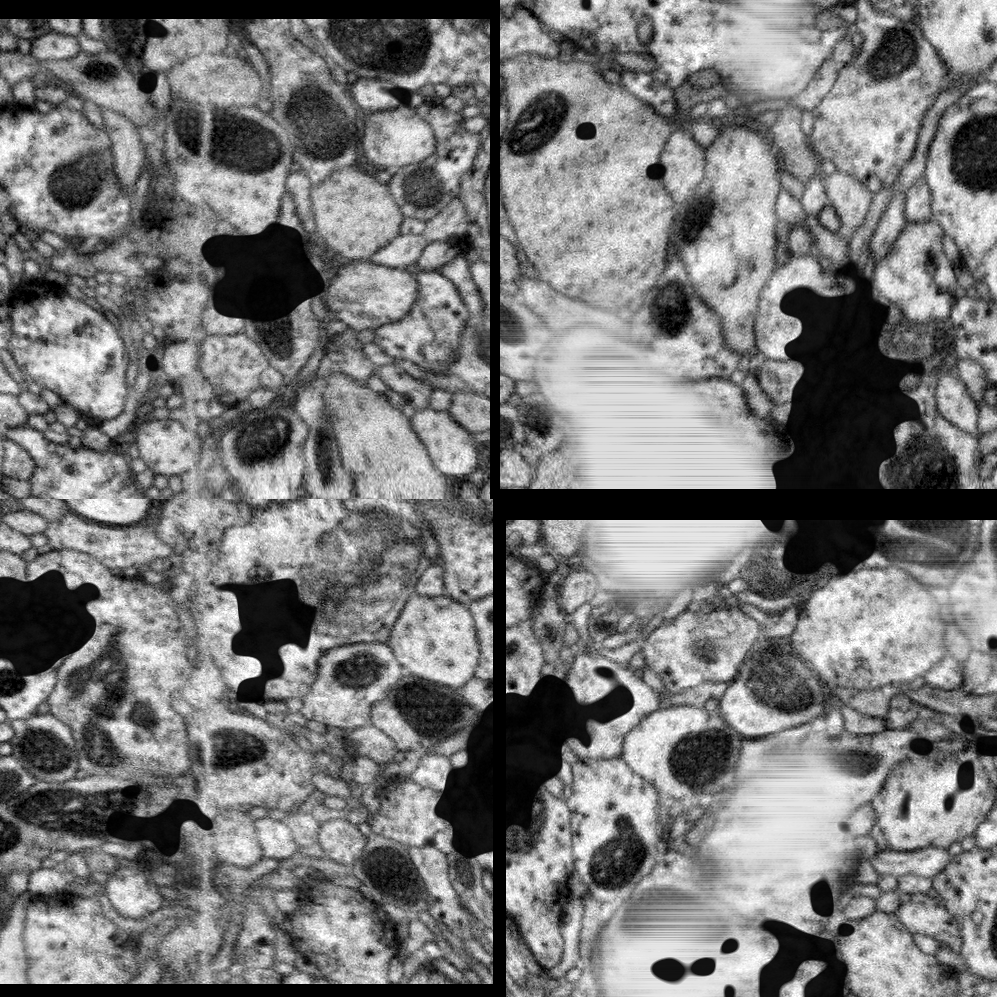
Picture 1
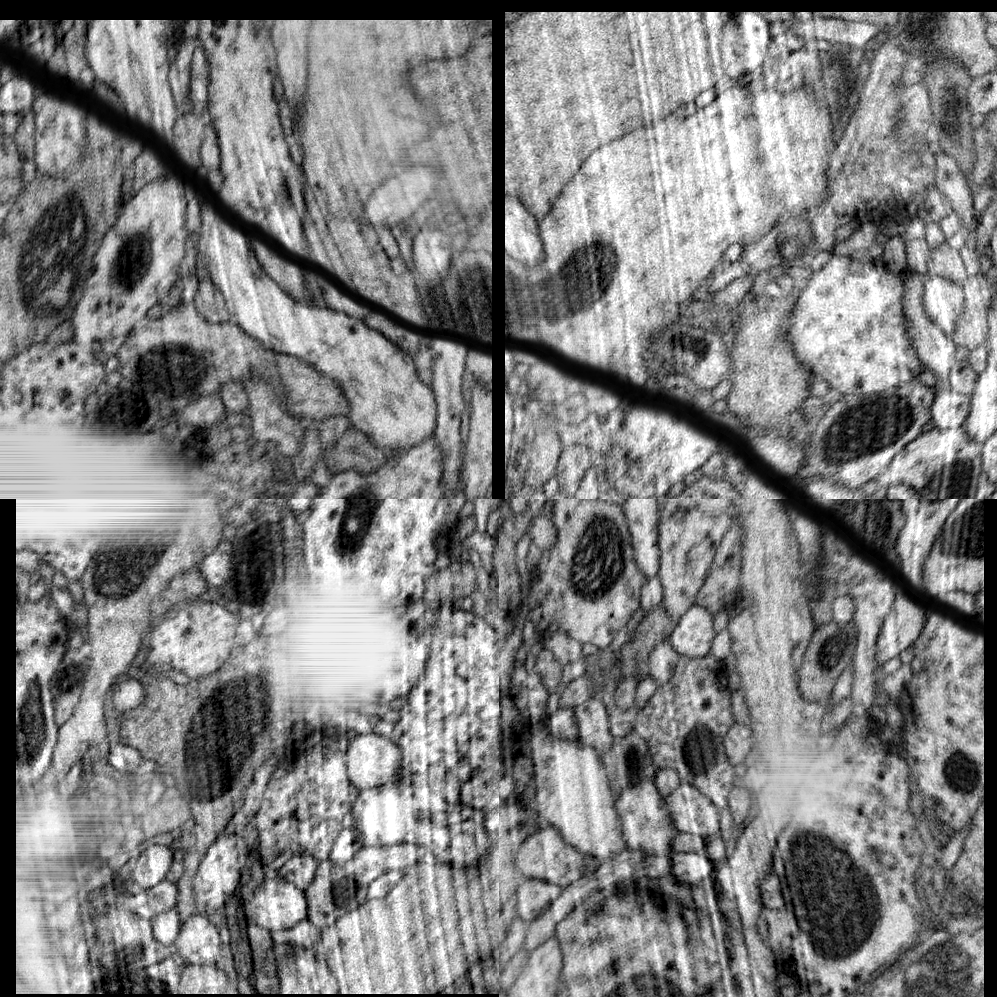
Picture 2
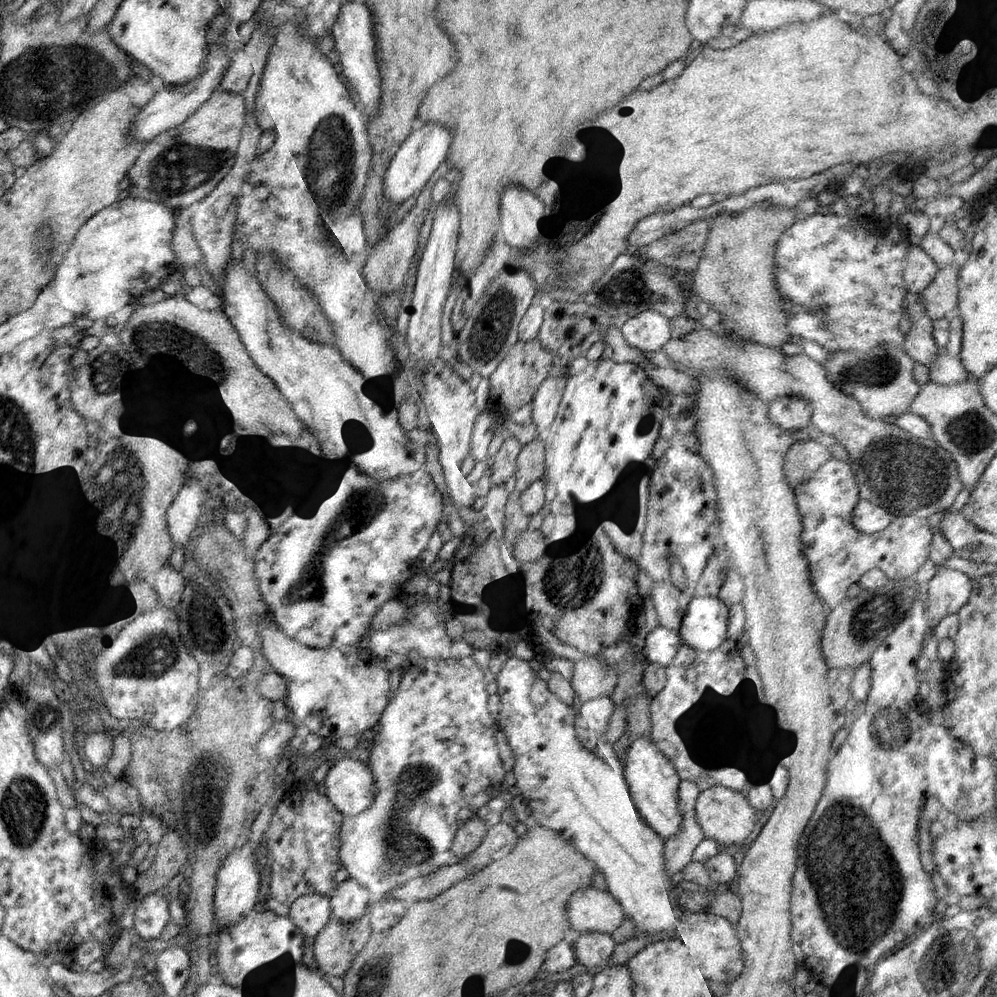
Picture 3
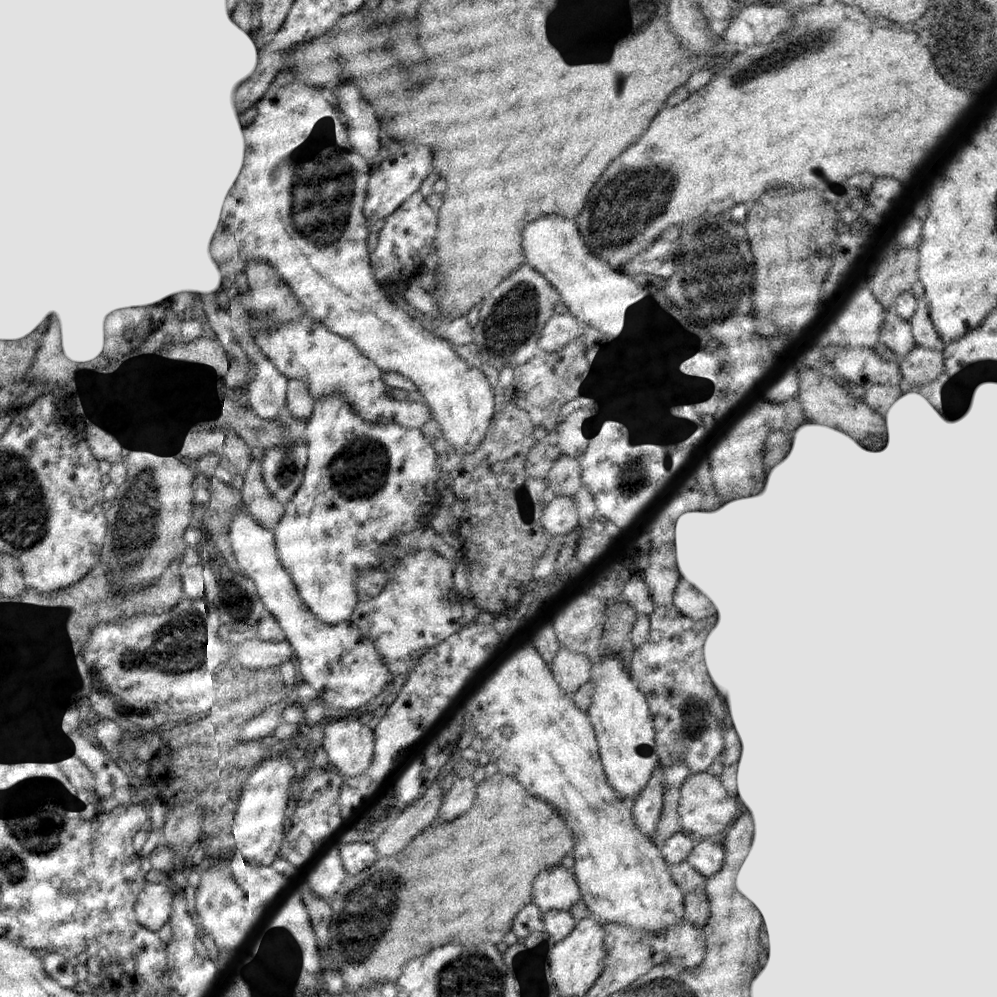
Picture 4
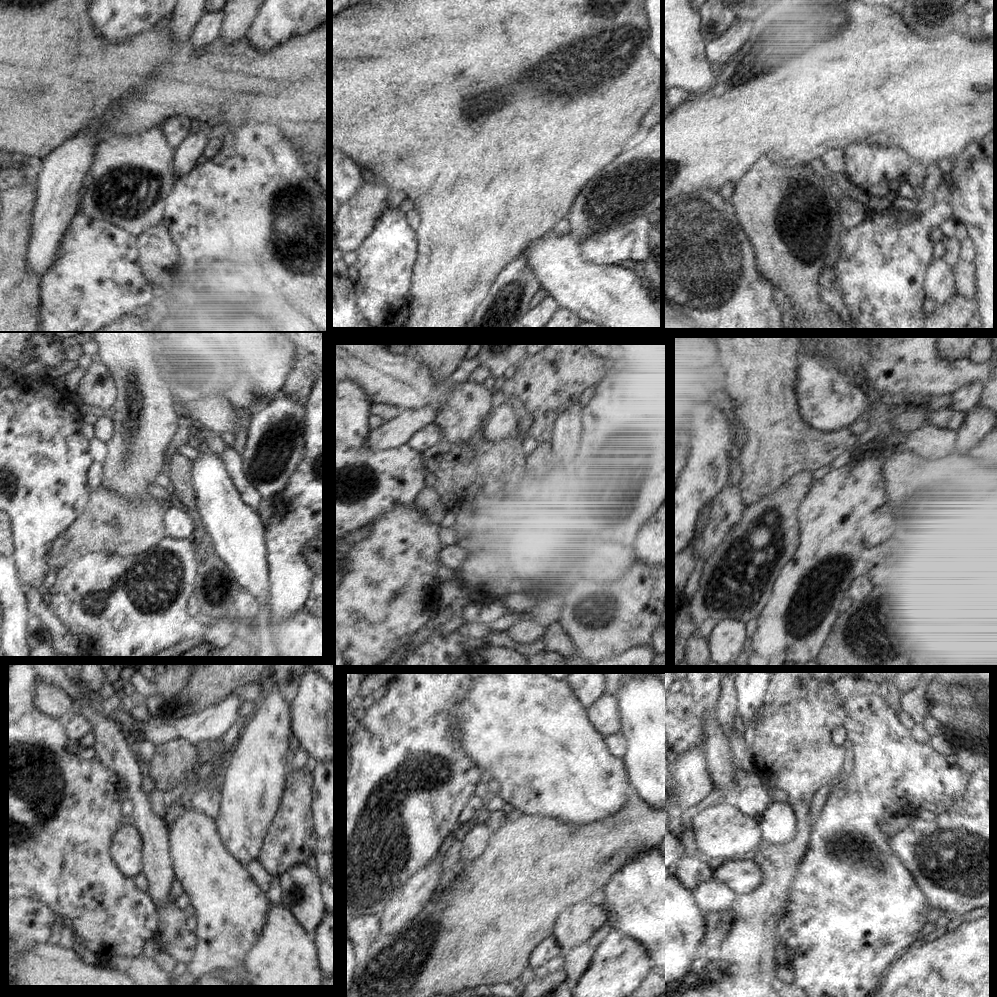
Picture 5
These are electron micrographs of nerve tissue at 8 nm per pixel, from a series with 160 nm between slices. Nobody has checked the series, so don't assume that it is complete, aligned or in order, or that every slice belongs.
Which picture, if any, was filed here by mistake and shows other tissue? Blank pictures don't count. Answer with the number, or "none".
1

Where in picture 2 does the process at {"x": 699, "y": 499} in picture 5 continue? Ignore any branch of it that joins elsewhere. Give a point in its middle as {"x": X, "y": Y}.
{"x": 642, "y": 511}

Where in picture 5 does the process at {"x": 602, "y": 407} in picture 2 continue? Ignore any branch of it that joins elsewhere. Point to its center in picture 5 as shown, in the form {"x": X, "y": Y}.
{"x": 568, "y": 429}

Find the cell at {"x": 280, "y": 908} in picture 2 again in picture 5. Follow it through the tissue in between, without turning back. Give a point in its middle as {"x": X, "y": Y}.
{"x": 229, "y": 909}

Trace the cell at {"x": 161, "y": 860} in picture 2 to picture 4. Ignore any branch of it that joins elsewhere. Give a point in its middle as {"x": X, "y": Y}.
{"x": 153, "y": 910}

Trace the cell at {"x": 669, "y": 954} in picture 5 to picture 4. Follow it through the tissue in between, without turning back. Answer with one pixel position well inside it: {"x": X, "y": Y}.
{"x": 531, "y": 729}

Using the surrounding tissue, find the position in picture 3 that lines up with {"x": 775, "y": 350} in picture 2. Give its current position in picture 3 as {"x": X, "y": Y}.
{"x": 747, "y": 289}

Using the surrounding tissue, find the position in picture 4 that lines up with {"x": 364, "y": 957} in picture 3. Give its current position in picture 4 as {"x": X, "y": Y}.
{"x": 344, "y": 904}

